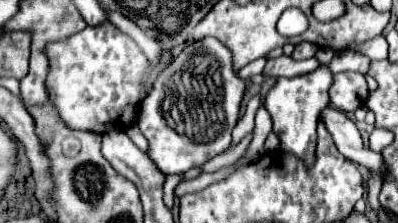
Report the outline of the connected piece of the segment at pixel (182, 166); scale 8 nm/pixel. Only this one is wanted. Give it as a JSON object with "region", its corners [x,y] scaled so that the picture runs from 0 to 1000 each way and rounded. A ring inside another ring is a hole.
{"region":[[[515,170],[505,188],[465,206],[445,269],[394,341],[374,430],[354,457],[349,484],[349,574],[374,637],[374,709],[410,780],[460,780],[555,691],[580,646],[580,583],[590,574],[601,529],[611,413],[616,368],[585,314],[580,242],[550,179]]]}

